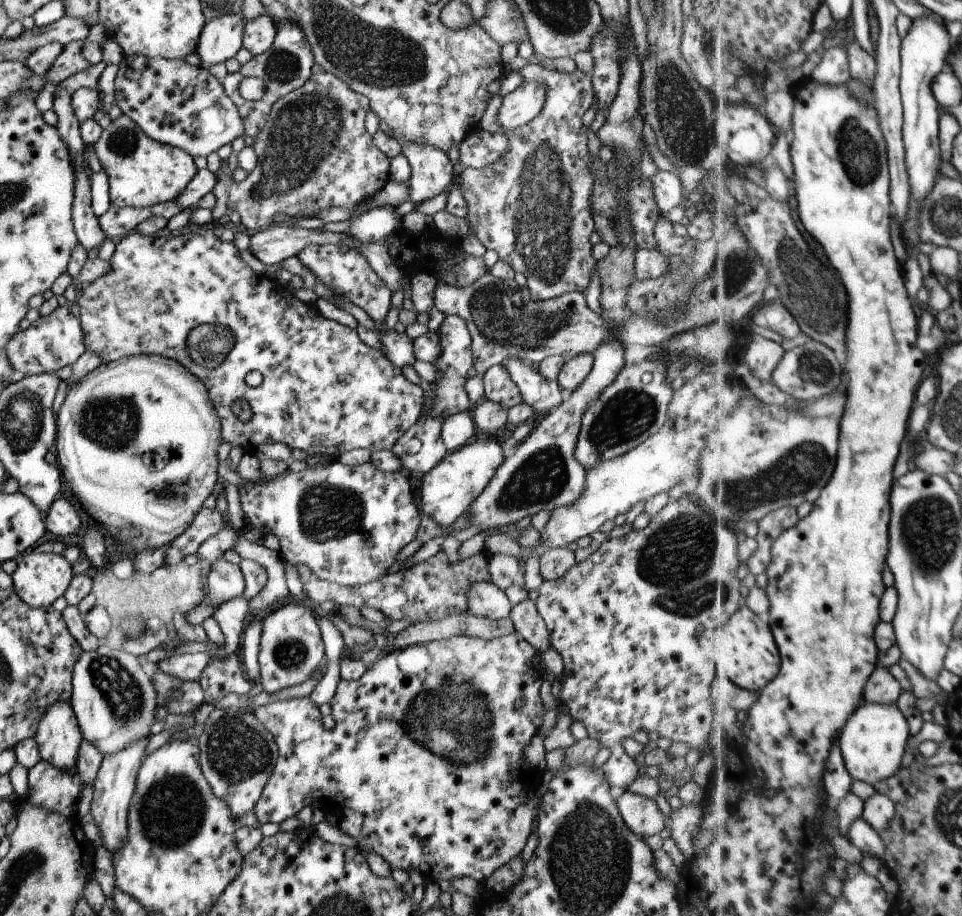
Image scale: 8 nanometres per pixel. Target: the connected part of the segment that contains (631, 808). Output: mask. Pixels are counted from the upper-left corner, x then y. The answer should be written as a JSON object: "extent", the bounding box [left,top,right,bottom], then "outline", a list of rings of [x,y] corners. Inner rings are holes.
{"extent":[616,790,664,839],"outline":[[[625,790],[616,798],[616,807],[623,824],[627,826],[635,836],[645,839],[647,836],[659,834],[664,828],[663,814],[656,807],[653,799],[631,794]]]}

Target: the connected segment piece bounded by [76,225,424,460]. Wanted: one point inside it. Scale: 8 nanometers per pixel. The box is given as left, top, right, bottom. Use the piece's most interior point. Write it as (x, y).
(189, 298)

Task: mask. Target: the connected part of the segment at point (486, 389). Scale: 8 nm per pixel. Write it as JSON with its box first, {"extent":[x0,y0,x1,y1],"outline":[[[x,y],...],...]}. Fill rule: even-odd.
{"extent":[481,365,522,410],"outline":[[[501,365],[487,368],[481,380],[483,385],[481,400],[501,404],[505,410],[522,402],[517,385],[508,378]]]}

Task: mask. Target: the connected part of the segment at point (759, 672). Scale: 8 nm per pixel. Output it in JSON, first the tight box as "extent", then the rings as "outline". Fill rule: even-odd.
{"extent":[710,601,782,692],"outline":[[[743,601],[740,609],[731,617],[726,628],[717,627],[710,637],[715,676],[726,676],[741,688],[758,692],[765,690],[779,672],[782,656],[770,624],[763,622]]]}

